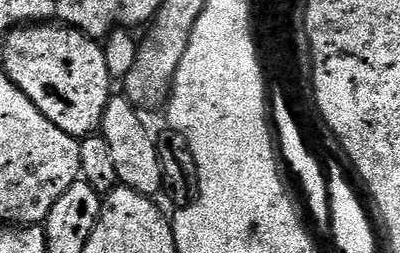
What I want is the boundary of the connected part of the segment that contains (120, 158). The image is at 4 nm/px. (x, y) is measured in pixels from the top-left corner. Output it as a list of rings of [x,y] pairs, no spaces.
[[[125,96],[111,97],[106,114],[102,117],[100,133],[104,140],[108,140],[108,149],[112,151],[112,161],[116,167],[116,176],[121,185],[129,190],[140,192],[146,198],[154,198],[163,193],[162,165],[158,155],[158,143],[155,135],[146,131],[142,123],[139,107],[135,106]]]

